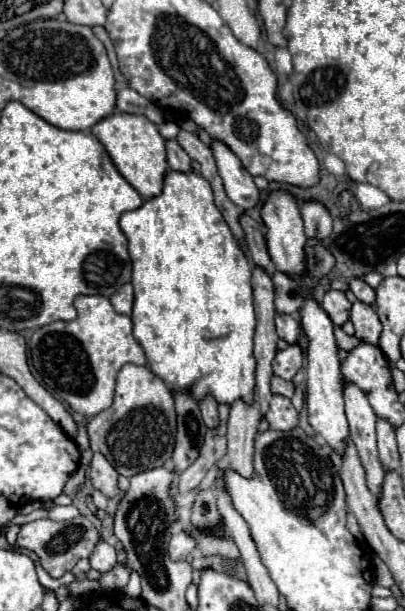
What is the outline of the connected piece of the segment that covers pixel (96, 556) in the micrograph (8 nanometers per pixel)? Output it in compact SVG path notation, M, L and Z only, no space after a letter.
M100 541L100 543L94 547L92 555L90 555L90 565L92 565L96 571L106 573L106 571L110 571L110 569L114 567L114 563L116 563L116 551L114 551L114 547L108 545L106 541Z

